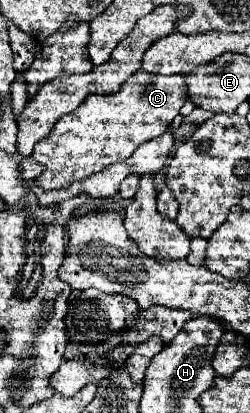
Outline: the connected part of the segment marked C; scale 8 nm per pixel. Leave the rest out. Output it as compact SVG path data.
M144 70L130 74L116 94L88 96L78 110L66 114L66 118L60 118L60 122L54 124L48 138L34 146L32 158L44 166L36 184L44 190L68 188L72 182L86 180L110 164L130 158L140 144L164 134L170 128L170 122L186 100L188 94L182 74L162 76Z

